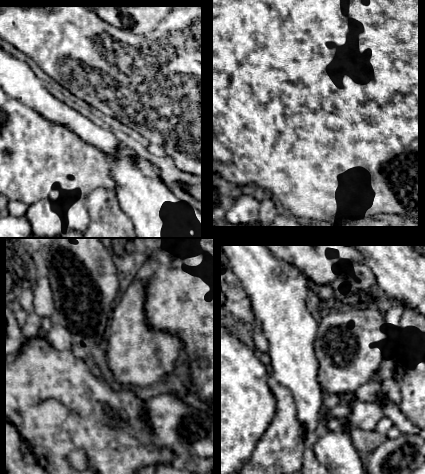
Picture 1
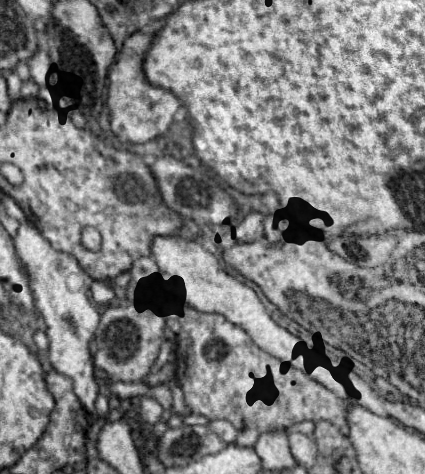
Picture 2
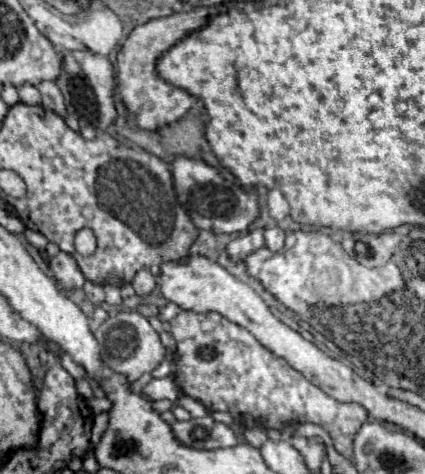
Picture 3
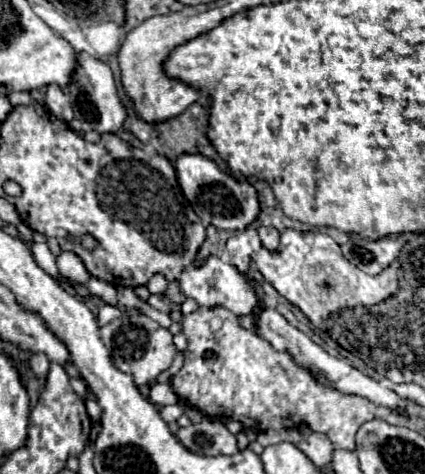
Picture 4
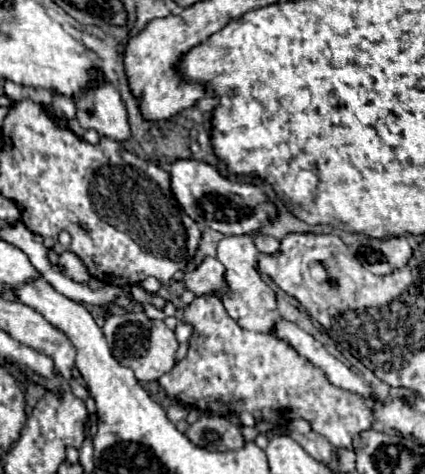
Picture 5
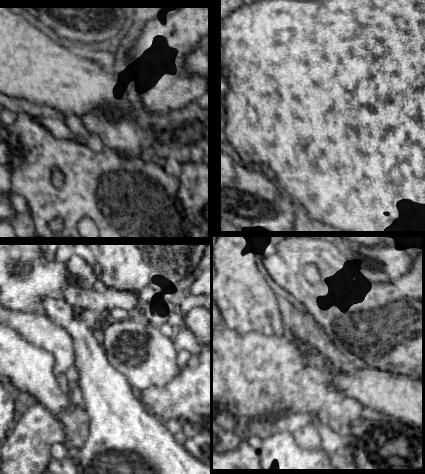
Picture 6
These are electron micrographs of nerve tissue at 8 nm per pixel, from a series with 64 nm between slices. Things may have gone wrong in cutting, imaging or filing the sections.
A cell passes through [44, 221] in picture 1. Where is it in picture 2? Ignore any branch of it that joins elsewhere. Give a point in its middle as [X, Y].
[273, 447]

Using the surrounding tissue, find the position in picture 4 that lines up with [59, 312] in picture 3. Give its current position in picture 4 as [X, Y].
[59, 309]

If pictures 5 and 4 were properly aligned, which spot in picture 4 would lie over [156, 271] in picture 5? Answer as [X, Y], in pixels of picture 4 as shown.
[164, 273]

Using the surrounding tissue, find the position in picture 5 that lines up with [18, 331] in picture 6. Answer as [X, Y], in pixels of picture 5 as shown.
[17, 329]

